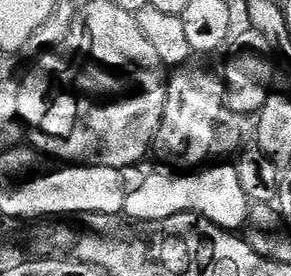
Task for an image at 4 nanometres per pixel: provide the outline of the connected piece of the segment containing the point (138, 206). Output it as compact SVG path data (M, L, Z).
M228 163L207 169L148 176L136 189L129 190L127 216L131 220L158 222L178 214L196 213L228 232L241 230L248 218L250 202L238 180L235 166Z

